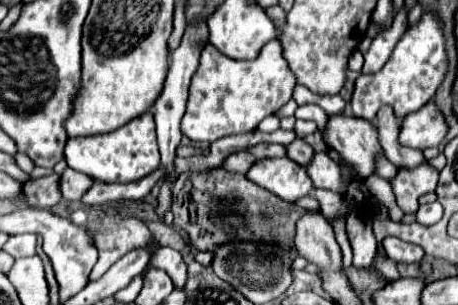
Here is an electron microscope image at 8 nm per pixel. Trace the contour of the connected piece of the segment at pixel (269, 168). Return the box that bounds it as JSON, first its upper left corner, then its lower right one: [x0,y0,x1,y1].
[246,156,314,202]

